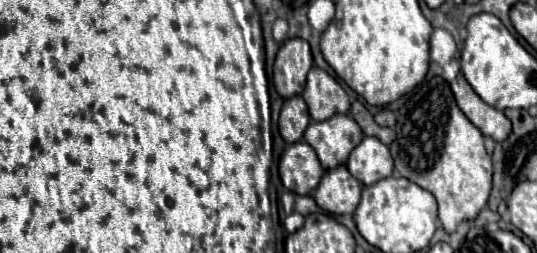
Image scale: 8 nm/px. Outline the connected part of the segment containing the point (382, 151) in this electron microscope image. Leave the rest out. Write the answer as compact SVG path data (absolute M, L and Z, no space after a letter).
M364 137L350 153L346 161L348 171L364 185L372 185L394 171L390 149L376 137Z

